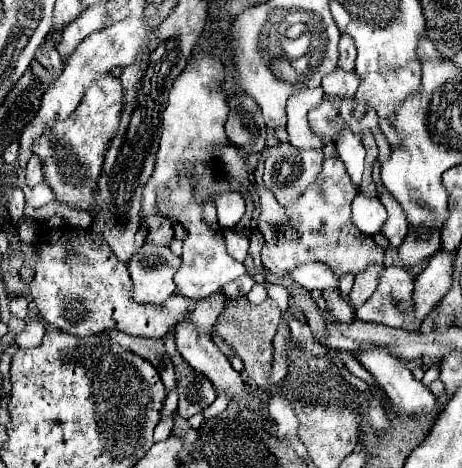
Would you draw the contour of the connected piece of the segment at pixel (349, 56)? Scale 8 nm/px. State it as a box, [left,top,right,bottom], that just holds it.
[338,35,356,71]

